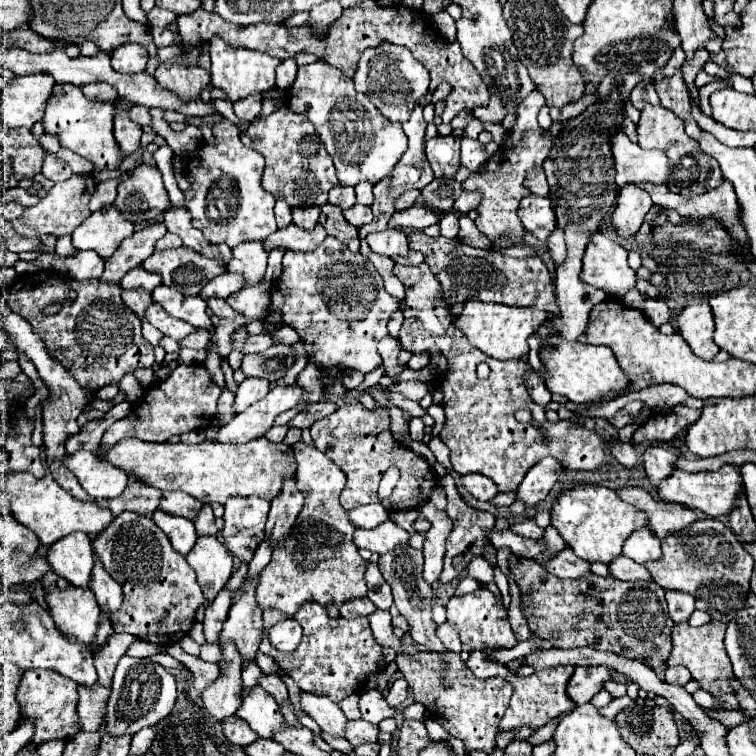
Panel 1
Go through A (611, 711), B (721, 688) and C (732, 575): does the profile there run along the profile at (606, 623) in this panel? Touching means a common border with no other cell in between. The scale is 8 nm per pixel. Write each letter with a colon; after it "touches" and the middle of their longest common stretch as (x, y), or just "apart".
A: apart
B: touches (671, 643)
C: touches (659, 585)

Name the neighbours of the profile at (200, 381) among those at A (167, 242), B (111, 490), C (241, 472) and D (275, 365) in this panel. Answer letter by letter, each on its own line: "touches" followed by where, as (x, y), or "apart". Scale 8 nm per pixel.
A: apart
B: touches (98, 456)
C: touches (134, 438)
D: apart

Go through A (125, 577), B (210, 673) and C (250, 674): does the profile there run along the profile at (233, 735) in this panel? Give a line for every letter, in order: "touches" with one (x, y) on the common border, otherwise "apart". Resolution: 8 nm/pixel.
A: apart
B: apart
C: apart

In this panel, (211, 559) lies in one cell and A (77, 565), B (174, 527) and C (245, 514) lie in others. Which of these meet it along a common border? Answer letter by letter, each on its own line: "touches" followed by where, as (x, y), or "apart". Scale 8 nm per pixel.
A: apart
B: touches (192, 547)
C: touches (228, 549)

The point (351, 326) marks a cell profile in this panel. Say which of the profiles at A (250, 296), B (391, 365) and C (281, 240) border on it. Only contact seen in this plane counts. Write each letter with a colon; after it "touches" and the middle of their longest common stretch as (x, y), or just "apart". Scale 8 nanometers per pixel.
A: touches (270, 297)
B: touches (377, 348)
C: touches (306, 251)

